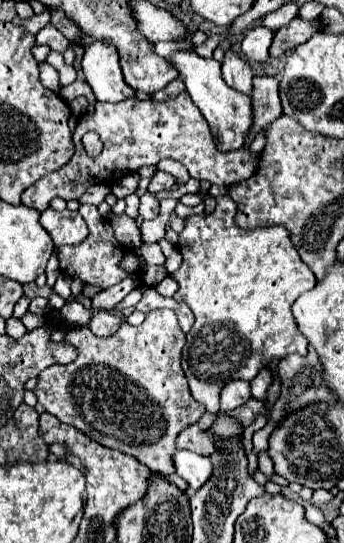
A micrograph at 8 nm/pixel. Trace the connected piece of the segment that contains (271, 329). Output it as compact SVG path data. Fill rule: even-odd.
M229 195L215 197L217 207L211 215L193 215L185 221L185 229L179 233L179 251L183 253L183 265L171 277L179 283L173 299L185 301L193 315L195 325L187 333L187 345L183 349L183 371L189 377L191 395L205 405L209 413L217 413L219 393L229 381L251 381L271 361L283 359L291 353L305 355L307 341L299 333L293 321L293 301L313 289L317 283L313 271L301 261L285 227L265 229L241 229L235 225L235 203Z

